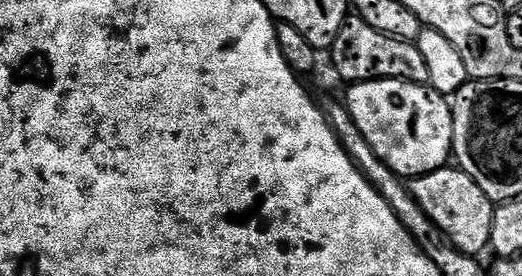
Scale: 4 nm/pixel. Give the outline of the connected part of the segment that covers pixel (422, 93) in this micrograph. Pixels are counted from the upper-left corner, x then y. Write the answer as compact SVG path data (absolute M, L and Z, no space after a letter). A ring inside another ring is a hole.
M375 79L353 83L347 90L346 106L354 117L354 125L362 129L370 149L395 175L425 175L453 158L452 104L431 87L401 79Z

